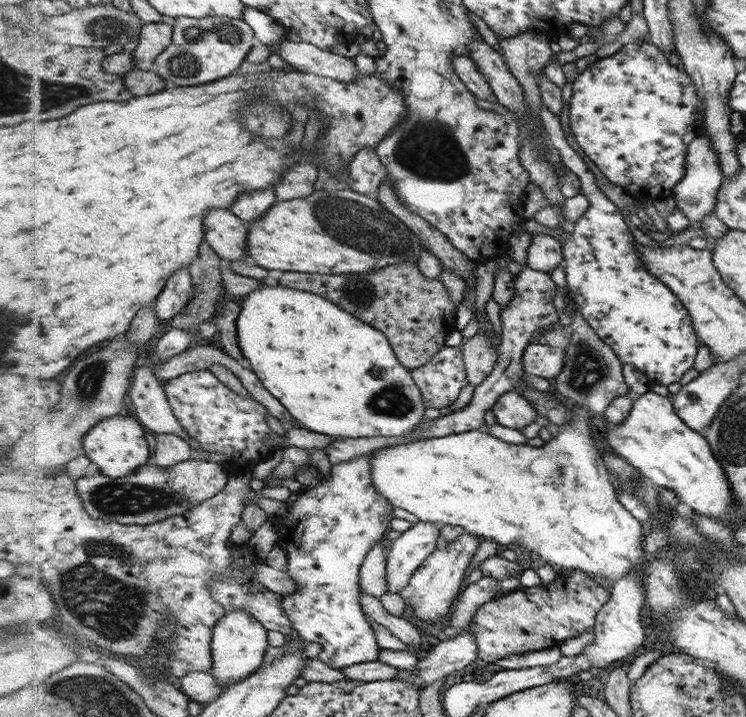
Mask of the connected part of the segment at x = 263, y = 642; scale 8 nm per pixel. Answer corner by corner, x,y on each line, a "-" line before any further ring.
248,609
227,613
215,628
213,643
215,667
210,674
222,684
230,684
260,670
270,648
269,631
269,628

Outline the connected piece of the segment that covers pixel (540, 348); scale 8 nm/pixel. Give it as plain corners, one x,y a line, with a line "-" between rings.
541,341
538,344
529,344
525,349
522,362
526,375
534,374
553,381
564,369
565,358
565,349
551,347

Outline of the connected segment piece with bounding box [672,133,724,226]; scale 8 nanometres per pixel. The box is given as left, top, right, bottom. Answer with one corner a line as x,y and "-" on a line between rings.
704,134
694,138
688,144
686,155
686,174
685,177
673,188
672,197
677,204
677,208
684,211
685,217
692,225
700,226
702,218
708,214
715,214
715,206
719,188
724,181
718,156
713,149
711,140

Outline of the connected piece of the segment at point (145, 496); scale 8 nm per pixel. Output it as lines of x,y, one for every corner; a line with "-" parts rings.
194,458
176,466
144,465
127,477
112,478
104,474
85,476
78,483
86,512
106,522
124,526
152,525
200,507
218,496
228,485
231,474
227,467
216,462

